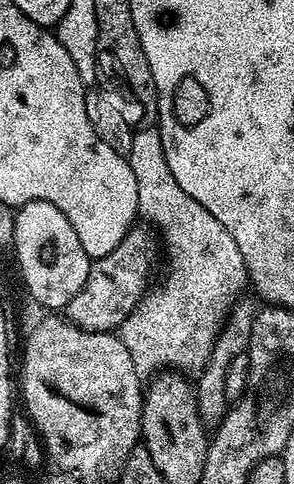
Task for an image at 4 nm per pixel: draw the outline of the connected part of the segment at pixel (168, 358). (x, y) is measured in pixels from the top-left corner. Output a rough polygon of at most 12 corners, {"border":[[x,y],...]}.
{"border":[[156,127],[125,157],[168,274],[117,331],[141,376],[198,372],[248,289]]}

